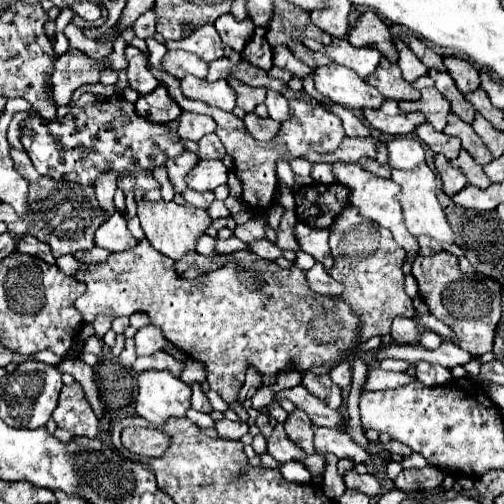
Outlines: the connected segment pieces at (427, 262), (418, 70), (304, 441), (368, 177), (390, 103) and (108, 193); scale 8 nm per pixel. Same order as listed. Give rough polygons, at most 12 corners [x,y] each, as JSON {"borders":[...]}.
{"borders":[[[447,252],[417,258],[429,312],[461,348],[493,350],[501,284]],[[395,40],[403,78],[415,82],[427,74],[425,64]],[[303,410],[283,424],[287,438],[309,455],[313,450],[311,420]],[[335,162],[333,176],[349,188],[363,218],[391,230],[409,258],[419,250],[403,226],[393,180],[359,164]],[[395,100],[363,110],[383,134],[405,136],[425,122],[421,112],[401,112]],[[101,172],[95,180],[99,204],[115,212],[117,172]]]}

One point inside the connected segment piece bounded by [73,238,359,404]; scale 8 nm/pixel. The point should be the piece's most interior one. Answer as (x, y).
(214, 319)

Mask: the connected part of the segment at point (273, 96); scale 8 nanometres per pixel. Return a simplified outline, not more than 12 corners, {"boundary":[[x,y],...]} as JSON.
{"boundary":[[267,90],[265,106],[273,120],[291,118],[289,100]]}

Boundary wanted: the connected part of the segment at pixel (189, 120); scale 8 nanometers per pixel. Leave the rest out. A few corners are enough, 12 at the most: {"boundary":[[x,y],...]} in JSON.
{"boundary":[[193,112],[177,118],[175,134],[199,142],[215,132],[215,120]]}

